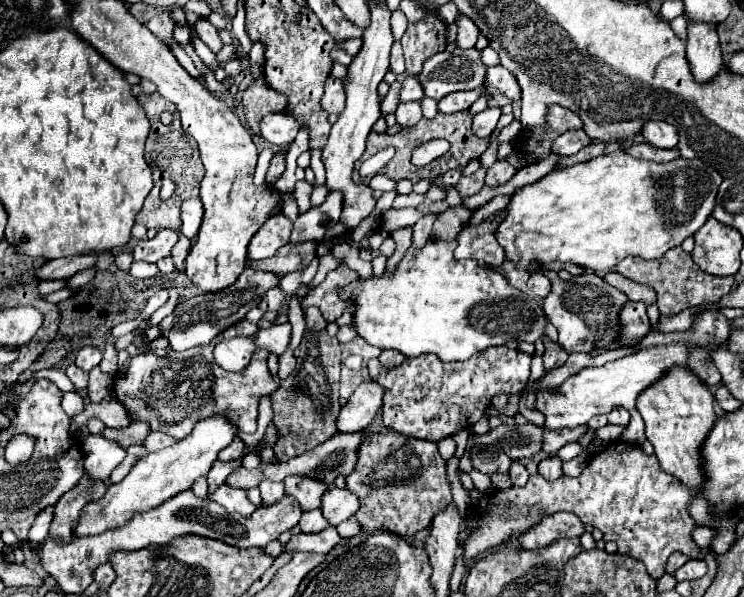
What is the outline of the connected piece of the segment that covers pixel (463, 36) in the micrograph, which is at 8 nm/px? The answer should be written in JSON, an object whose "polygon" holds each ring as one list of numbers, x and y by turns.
{"polygon":[[462,14,458,16,456,24,458,24,458,38,456,38,456,46,458,46,458,48,462,48,462,50,474,48,476,40,478,40,478,34,480,34,478,26,476,26,470,18,466,18,466,16,462,16]]}

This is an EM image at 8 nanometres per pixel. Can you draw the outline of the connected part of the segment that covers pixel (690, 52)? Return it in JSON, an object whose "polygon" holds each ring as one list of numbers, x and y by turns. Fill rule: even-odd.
{"polygon":[[688,24,686,60,698,84,712,82,722,72,724,58,720,52,720,40,716,34,716,26]]}

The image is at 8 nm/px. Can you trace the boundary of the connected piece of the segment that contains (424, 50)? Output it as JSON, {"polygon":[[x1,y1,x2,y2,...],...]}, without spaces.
{"polygon":[[432,4,422,6,428,10,428,18,422,22,410,22,402,36,406,72,412,76,418,74,418,68,422,68,422,62,426,58,446,48,446,24,438,18]]}

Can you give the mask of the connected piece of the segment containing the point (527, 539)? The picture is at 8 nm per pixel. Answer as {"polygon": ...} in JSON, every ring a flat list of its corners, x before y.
{"polygon":[[560,512,554,516,546,516,538,528,532,528,526,532,526,536,520,536,518,542,524,550,538,550,544,546,550,546,556,540,562,538,578,538,584,532,584,524,568,512]]}

